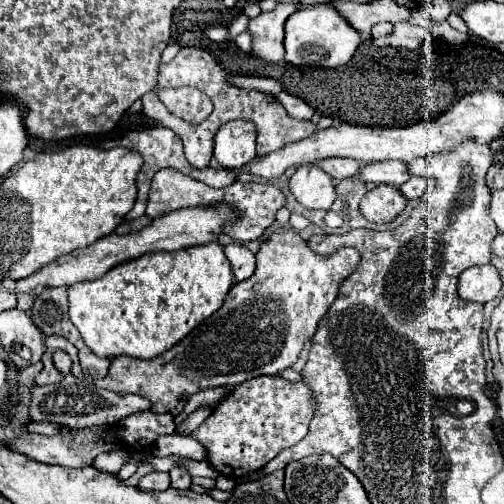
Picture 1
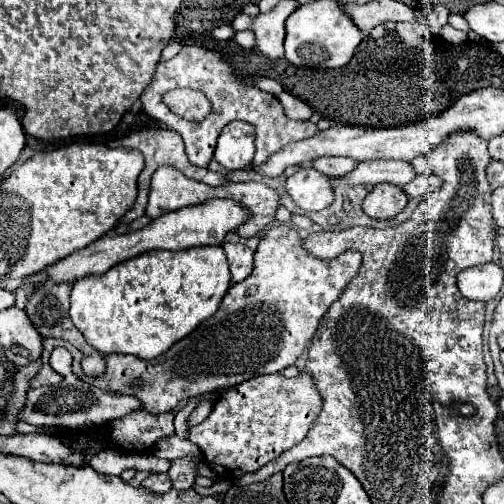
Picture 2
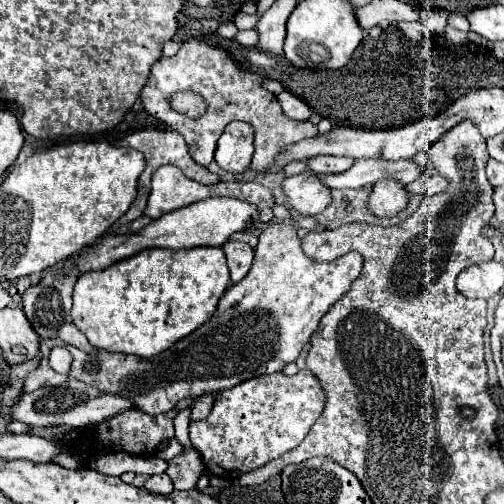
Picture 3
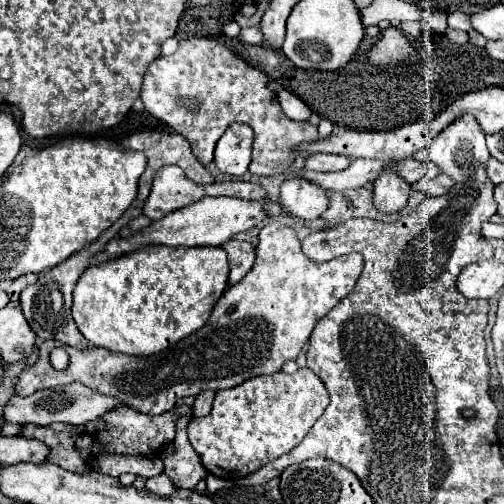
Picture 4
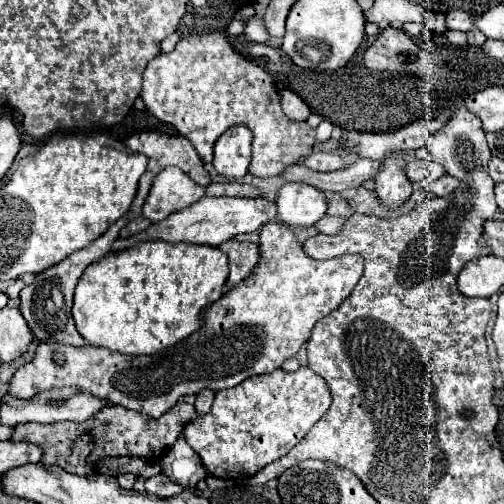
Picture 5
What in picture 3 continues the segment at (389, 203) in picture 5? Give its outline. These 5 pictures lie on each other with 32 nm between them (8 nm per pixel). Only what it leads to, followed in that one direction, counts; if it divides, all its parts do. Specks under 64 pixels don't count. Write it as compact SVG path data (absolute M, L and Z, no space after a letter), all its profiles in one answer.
M380 180L374 184L366 208L380 218L396 216L402 212L408 204L408 192L404 192L404 186L396 180Z

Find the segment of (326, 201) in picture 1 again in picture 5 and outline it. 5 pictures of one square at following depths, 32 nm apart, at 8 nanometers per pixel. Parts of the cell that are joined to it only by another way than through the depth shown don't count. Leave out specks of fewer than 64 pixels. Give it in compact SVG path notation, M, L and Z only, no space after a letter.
M286 182L278 192L278 218L290 228L310 228L326 214L326 194L304 182Z

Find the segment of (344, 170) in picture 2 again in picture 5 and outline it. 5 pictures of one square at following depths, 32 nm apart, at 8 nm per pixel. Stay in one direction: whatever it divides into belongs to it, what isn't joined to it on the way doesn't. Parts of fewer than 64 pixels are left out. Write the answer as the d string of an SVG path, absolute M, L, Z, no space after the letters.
M314 150L312 156L308 156L304 162L304 166L316 172L334 172L344 168L344 164L346 162L336 152L320 152L320 150Z

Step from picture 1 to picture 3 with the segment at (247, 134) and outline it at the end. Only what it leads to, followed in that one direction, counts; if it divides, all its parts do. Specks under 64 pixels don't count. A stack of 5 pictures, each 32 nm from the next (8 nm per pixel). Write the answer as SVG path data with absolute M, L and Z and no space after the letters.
M230 122L218 138L214 160L226 172L244 172L254 154L254 128L246 122Z

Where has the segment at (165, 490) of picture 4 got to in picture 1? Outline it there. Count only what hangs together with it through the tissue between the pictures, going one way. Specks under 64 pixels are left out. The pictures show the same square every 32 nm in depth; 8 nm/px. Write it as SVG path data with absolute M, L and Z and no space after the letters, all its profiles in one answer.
M154 470L154 472L146 474L146 476L142 476L140 482L136 484L136 488L142 490L142 492L166 490L166 488L170 488L170 486L168 486L168 474L166 474L166 472L156 472L156 470Z

